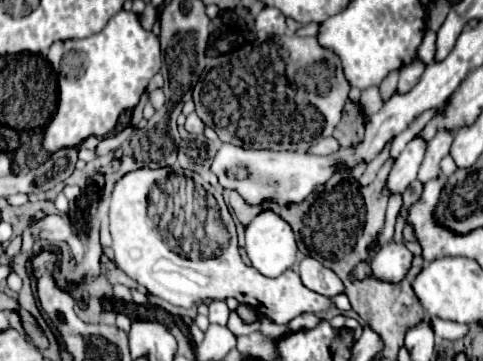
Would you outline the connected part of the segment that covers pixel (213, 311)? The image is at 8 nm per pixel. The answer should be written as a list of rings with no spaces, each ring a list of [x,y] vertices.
[[[211,302],[209,304],[209,322],[211,324],[221,324],[227,326],[229,320],[229,308],[225,302]]]

